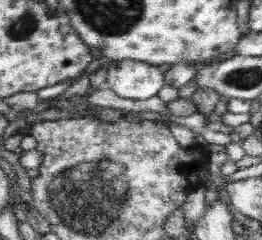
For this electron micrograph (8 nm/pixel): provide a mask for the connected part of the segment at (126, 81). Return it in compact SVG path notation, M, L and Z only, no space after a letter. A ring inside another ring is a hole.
M139 60L111 61L107 68L106 87L120 98L148 100L166 84L164 72Z

